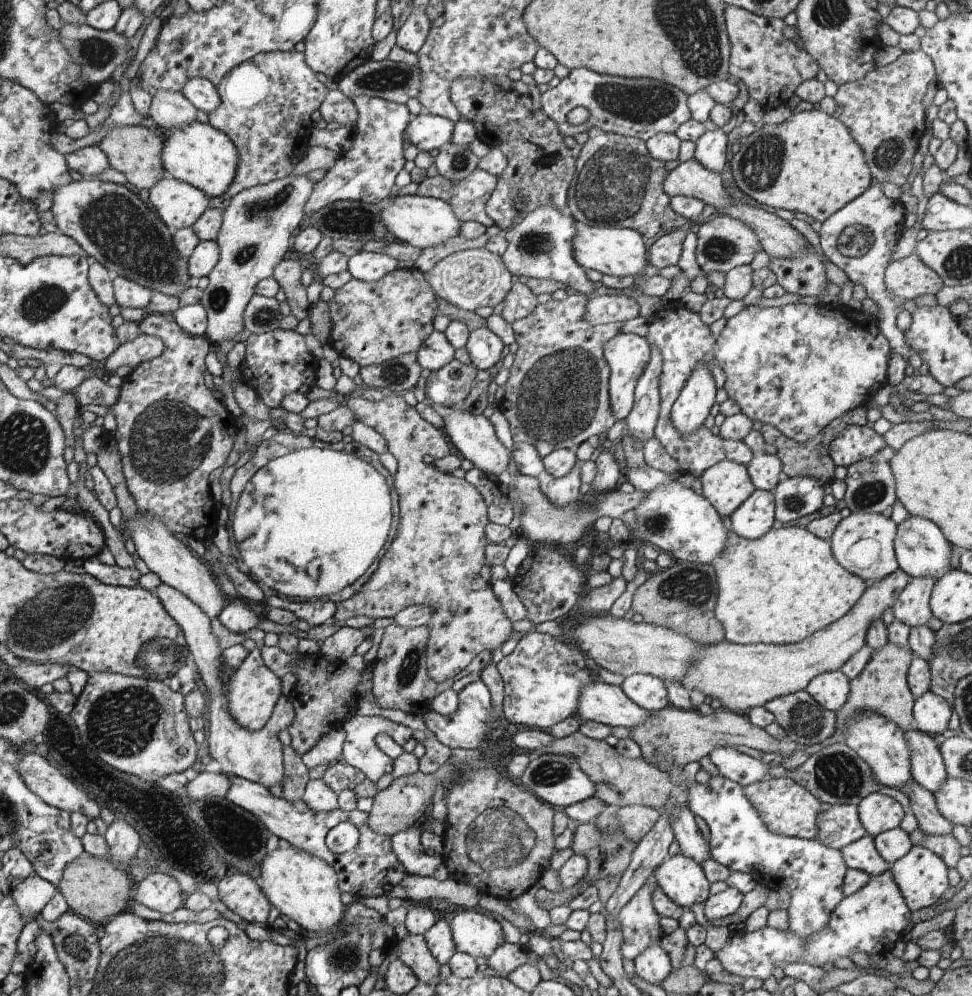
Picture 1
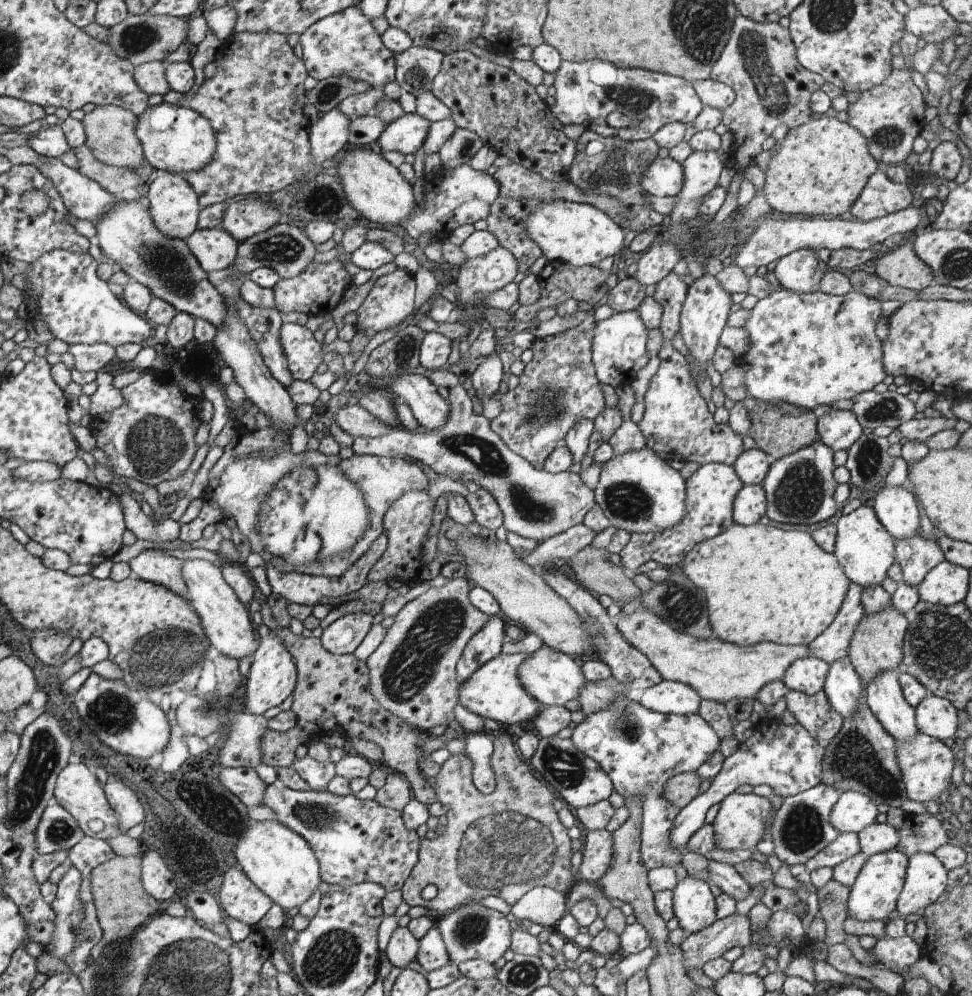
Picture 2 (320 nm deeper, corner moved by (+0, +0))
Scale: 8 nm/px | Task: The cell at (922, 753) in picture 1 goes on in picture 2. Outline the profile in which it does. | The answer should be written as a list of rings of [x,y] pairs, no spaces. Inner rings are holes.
[[[888,670],[866,686],[866,701],[874,718],[895,741],[906,742],[920,734],[915,709],[908,705],[898,682],[900,673]]]

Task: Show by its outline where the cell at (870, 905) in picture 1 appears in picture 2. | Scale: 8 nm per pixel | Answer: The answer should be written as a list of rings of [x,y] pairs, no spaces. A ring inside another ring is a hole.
[[[897,849],[868,857],[850,890],[846,904],[848,918],[864,922],[868,922],[868,920],[887,921],[895,915],[898,898],[905,882],[908,860],[909,858]]]

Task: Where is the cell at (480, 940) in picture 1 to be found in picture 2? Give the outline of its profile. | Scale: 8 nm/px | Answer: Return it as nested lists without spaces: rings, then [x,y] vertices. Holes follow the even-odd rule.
[[[478,900],[446,913],[438,919],[436,925],[443,932],[450,962],[456,965],[471,959],[481,959],[490,964],[495,964],[510,949],[511,934],[514,928],[514,924],[509,923],[507,916],[502,915],[502,912],[490,910]]]

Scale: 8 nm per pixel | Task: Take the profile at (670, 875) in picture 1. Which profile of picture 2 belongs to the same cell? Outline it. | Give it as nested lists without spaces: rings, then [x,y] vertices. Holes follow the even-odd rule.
[[[689,875],[678,882],[673,889],[673,912],[687,935],[714,924],[716,904],[711,883]]]

